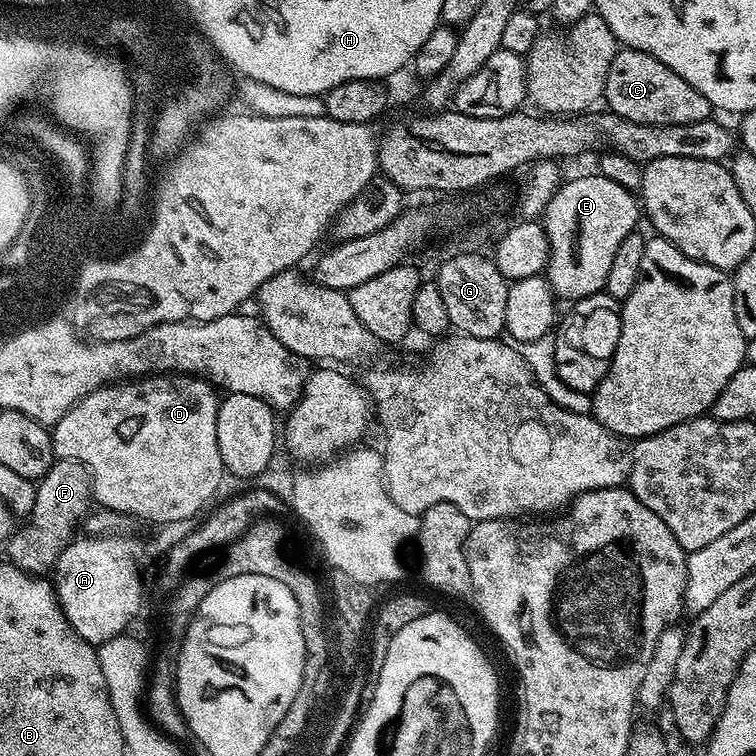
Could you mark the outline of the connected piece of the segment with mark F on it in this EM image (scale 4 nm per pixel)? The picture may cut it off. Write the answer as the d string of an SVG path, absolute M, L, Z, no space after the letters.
M57 459L48 469L43 479L37 483L34 510L28 517L28 523L30 524L22 530L17 529L6 542L9 563L31 575L47 575L55 567L58 554L73 537L74 533L72 532L78 519L81 518L82 520L87 515L88 506L91 507L91 504L91 477L87 472L87 468L74 460Z

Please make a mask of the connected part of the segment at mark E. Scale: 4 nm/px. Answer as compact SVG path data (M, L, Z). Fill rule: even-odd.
M593 174L577 180L565 179L542 213L548 239L546 279L561 301L575 302L604 291L604 276L614 262L622 238L637 231L642 204L631 188L618 186L610 178Z

